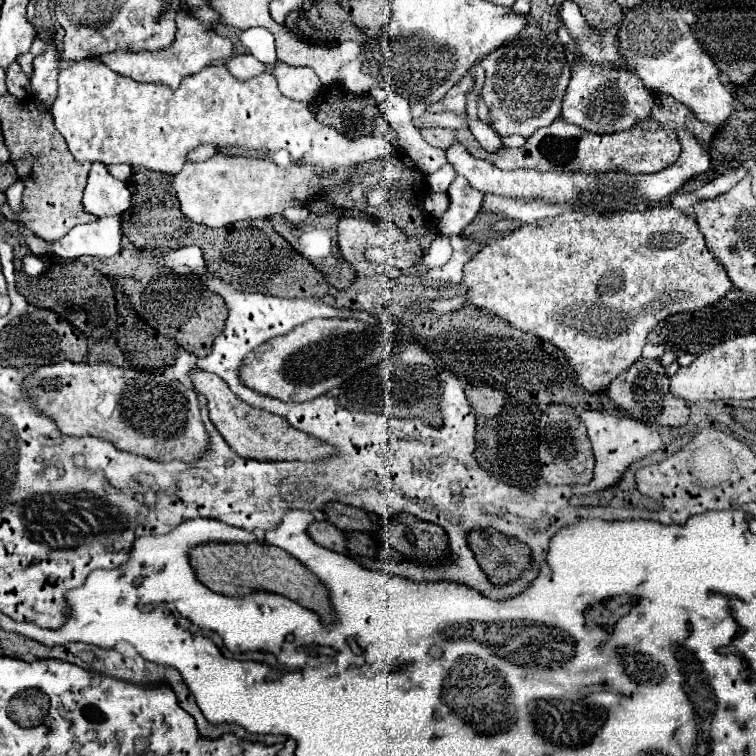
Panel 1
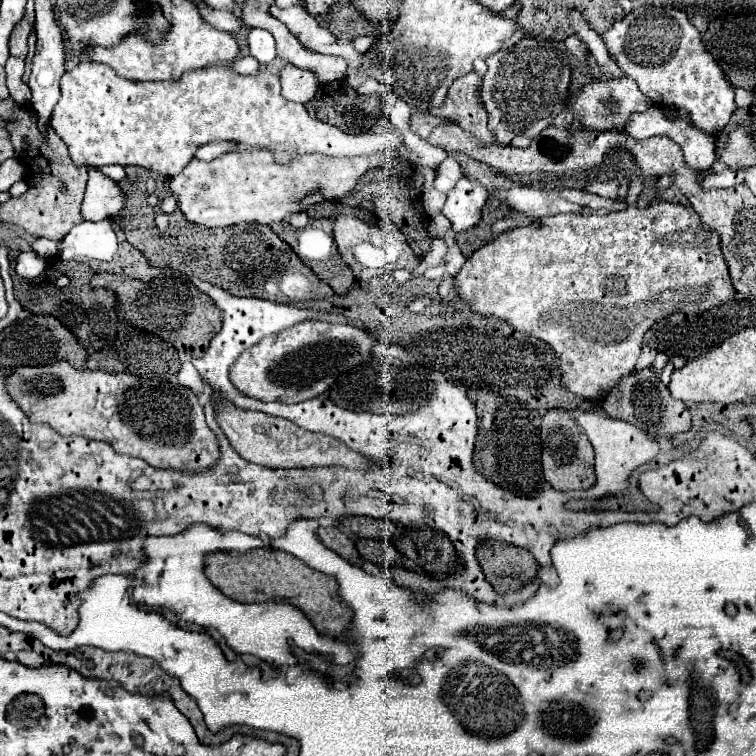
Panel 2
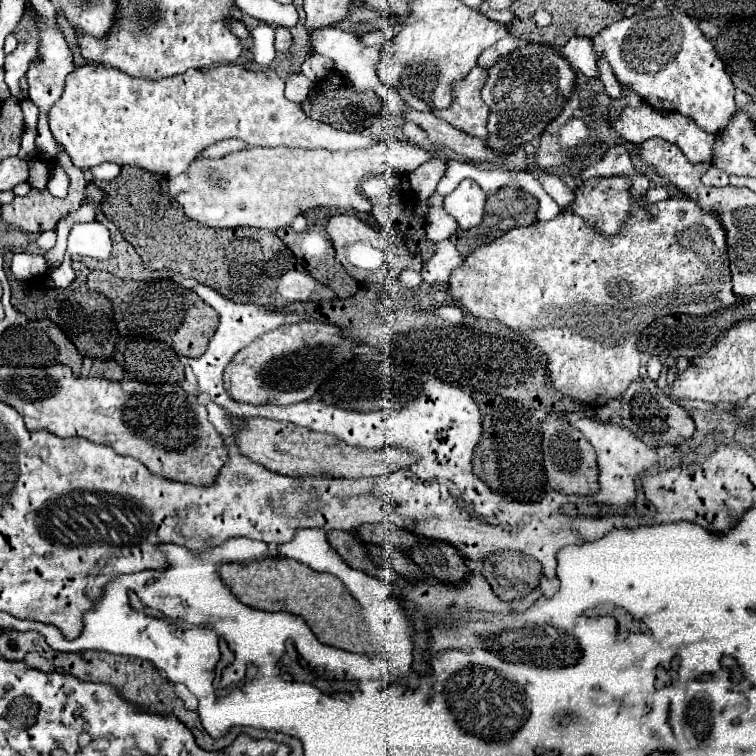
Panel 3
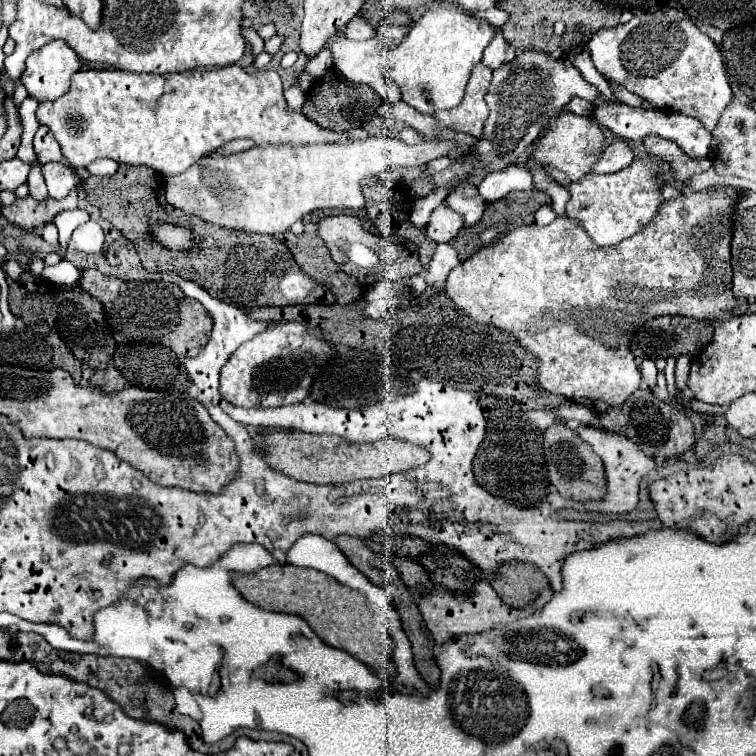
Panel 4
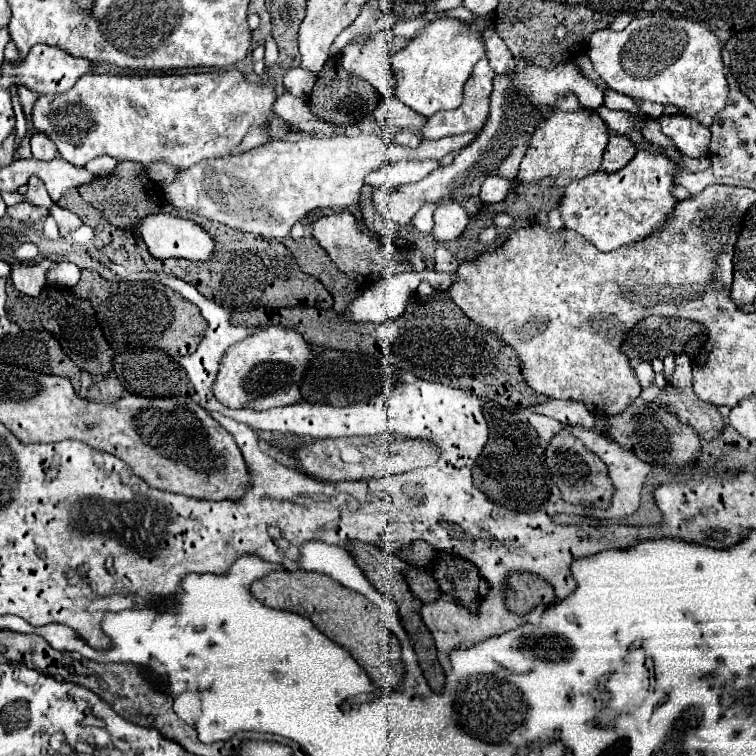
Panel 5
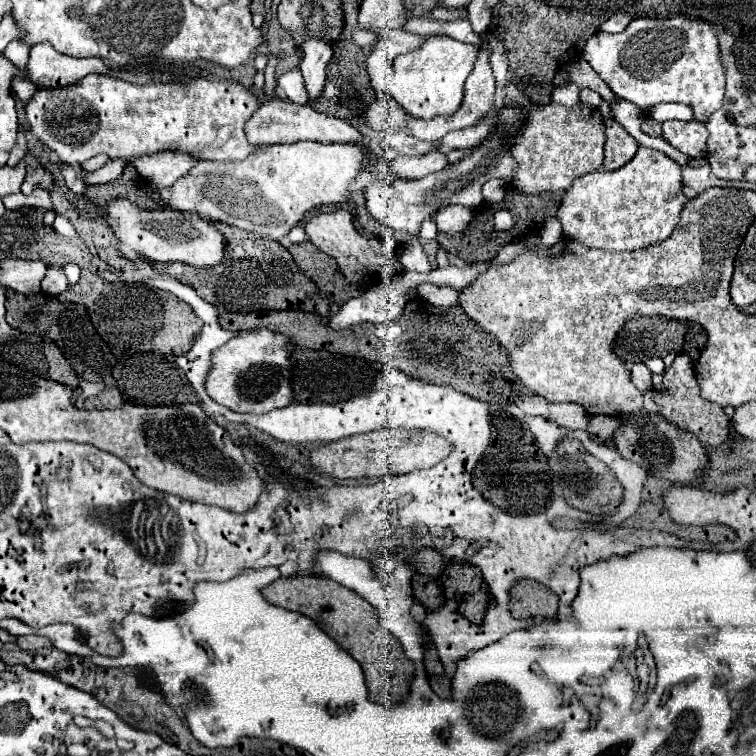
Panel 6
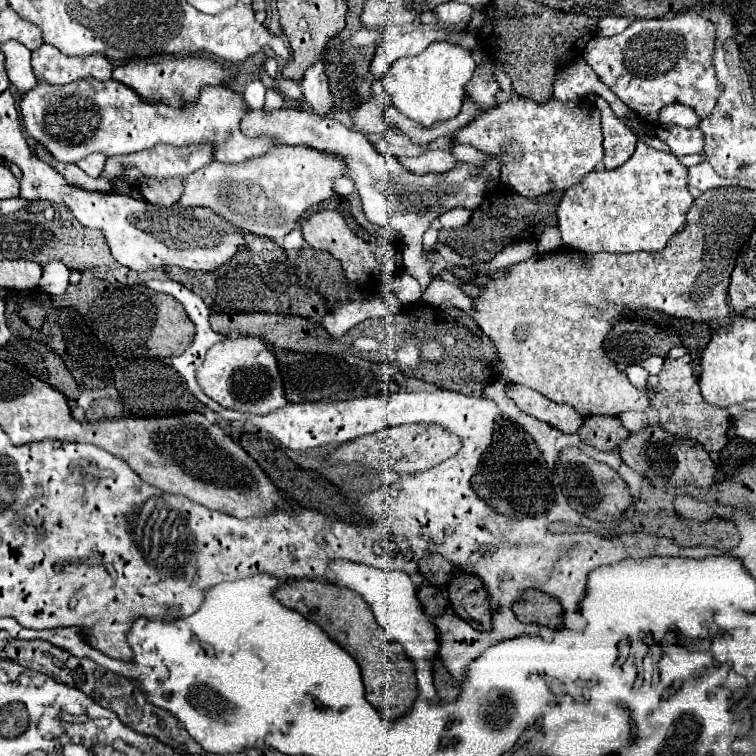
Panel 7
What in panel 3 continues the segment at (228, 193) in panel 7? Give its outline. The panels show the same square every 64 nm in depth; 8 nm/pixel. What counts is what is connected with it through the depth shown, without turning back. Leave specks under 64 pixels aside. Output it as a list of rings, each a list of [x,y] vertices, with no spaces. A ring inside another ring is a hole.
[[[384,140],[376,142],[368,148],[352,150],[352,152],[328,152],[322,148],[304,150],[304,148],[246,148],[240,152],[232,152],[224,158],[210,160],[210,158],[196,158],[186,172],[176,178],[168,180],[168,194],[170,200],[184,208],[184,214],[200,224],[214,226],[214,228],[260,228],[260,230],[278,230],[290,226],[296,216],[310,208],[318,206],[336,206],[344,210],[358,210],[370,212],[372,204],[360,194],[360,182],[370,174],[384,174],[384,172],[412,172],[420,164],[432,158],[432,150],[424,146],[410,144],[406,140]]]

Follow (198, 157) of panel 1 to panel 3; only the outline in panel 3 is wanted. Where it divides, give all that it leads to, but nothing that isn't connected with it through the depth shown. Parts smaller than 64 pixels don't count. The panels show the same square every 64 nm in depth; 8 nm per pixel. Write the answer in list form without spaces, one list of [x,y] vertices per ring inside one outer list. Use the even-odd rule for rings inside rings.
[[[232,138],[222,140],[222,142],[218,142],[218,144],[212,144],[212,146],[208,148],[208,158],[222,158],[222,156],[226,156],[226,154],[244,150],[246,147],[247,144],[240,139]]]

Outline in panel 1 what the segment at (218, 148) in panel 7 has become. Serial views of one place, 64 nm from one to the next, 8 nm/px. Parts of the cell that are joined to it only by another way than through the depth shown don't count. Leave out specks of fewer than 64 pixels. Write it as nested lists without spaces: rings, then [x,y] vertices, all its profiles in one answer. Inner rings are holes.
[[[98,58],[80,60],[60,70],[52,118],[68,150],[80,162],[130,164],[166,174],[180,172],[186,156],[198,144],[240,146],[264,152],[278,166],[312,162],[324,170],[384,158],[390,148],[384,136],[348,140],[338,130],[316,122],[308,104],[282,96],[270,72],[252,80],[236,80],[224,64],[206,66],[172,90],[164,84],[140,84],[124,78]]]

